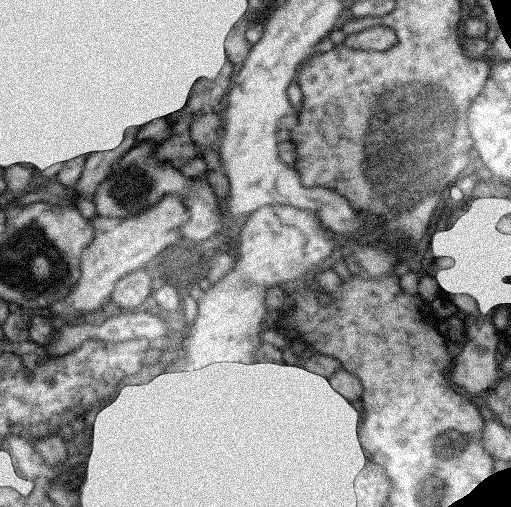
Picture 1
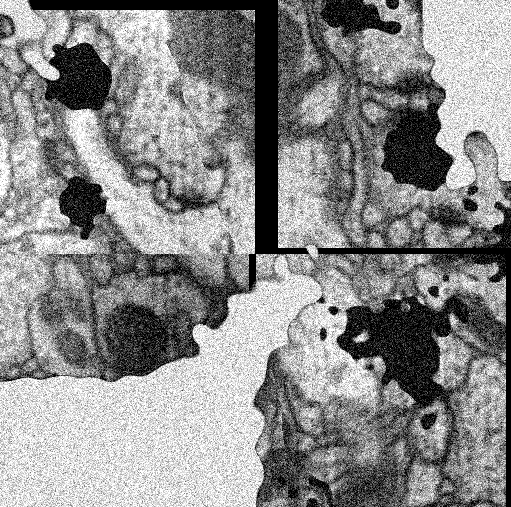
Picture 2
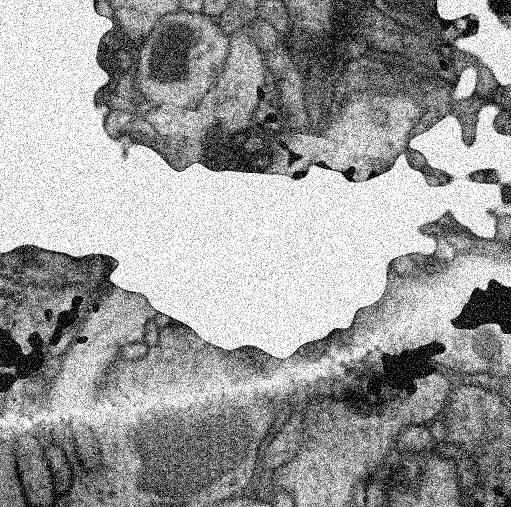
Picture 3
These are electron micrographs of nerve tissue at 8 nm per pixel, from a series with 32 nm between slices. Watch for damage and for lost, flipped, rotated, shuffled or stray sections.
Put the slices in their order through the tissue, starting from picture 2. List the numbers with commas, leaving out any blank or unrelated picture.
2, 3, 1

